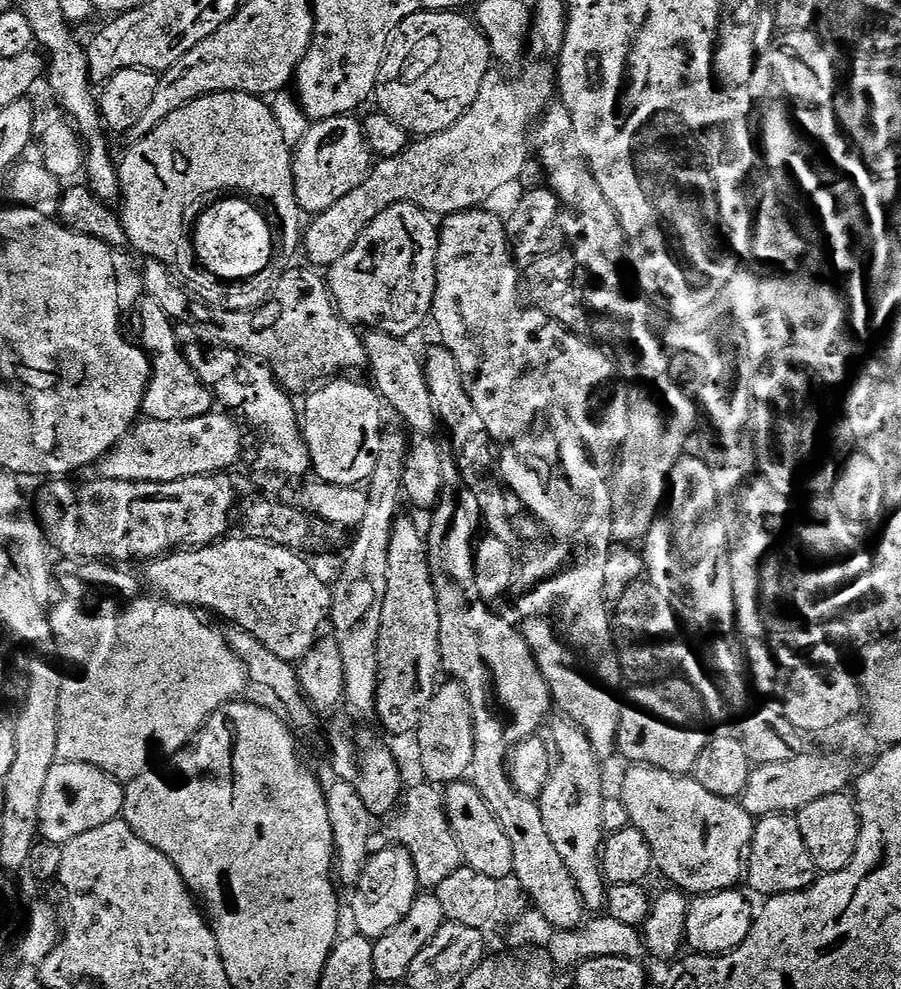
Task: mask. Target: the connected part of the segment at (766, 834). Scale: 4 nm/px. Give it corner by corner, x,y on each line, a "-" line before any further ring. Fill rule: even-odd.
767,815
755,825
755,839
746,860
746,878
747,874
753,890
763,898
781,896
787,892
803,892
817,883
816,863
806,846
799,823
791,815

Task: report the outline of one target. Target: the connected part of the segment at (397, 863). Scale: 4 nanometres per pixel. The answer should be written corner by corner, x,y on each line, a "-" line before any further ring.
392,844
368,858
361,867
360,896
362,902
356,908
357,931
371,940
385,937
393,927
402,922
410,912
420,892
420,883
411,853

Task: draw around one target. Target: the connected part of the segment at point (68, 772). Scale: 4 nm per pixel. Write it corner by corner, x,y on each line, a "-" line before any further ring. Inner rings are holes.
56,762
48,768
48,778
40,803
39,835
49,844
65,845
98,826
117,819
126,808
126,788
108,772
93,764

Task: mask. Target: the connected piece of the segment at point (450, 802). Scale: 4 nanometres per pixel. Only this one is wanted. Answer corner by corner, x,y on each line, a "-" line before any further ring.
461,782
459,784
449,784
443,789
442,793
445,807
448,811
448,819
460,843
463,863
469,868
478,870
478,874
486,874
486,878
494,878
501,882
507,881
507,876
511,877
516,870
514,866
514,846
510,842
502,822
494,814
494,810
490,810
490,806
482,798
482,794
478,789
476,789
475,783

